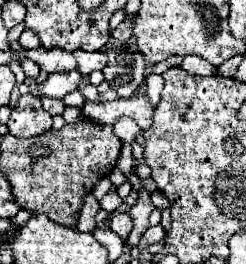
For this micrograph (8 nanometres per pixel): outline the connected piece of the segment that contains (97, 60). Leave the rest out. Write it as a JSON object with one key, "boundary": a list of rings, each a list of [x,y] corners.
{"boundary":[[[75,51],[73,53],[75,59],[77,59],[77,71],[81,71],[83,75],[89,75],[91,71],[97,71],[97,69],[103,69],[107,65],[107,57],[105,53],[87,53],[87,51]]]}

